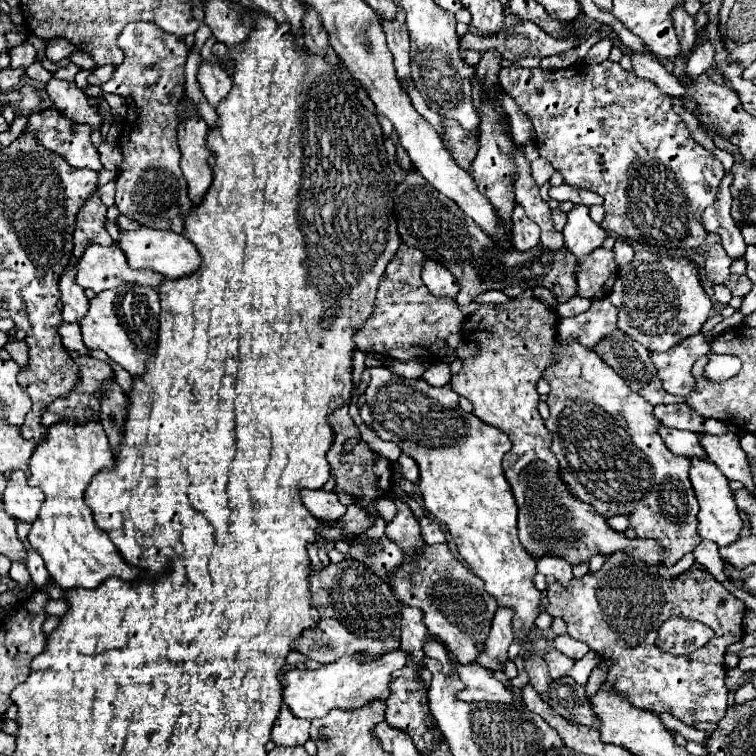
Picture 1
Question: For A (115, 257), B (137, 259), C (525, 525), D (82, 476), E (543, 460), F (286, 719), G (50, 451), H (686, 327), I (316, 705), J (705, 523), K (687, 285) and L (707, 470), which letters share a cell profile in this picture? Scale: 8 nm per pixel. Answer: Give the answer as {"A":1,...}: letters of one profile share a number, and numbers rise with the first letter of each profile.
{"A":1,"B":2,"C":3,"D":4,"E":3,"F":5,"G":4,"H":6,"I":7,"J":8,"K":6,"L":8}

